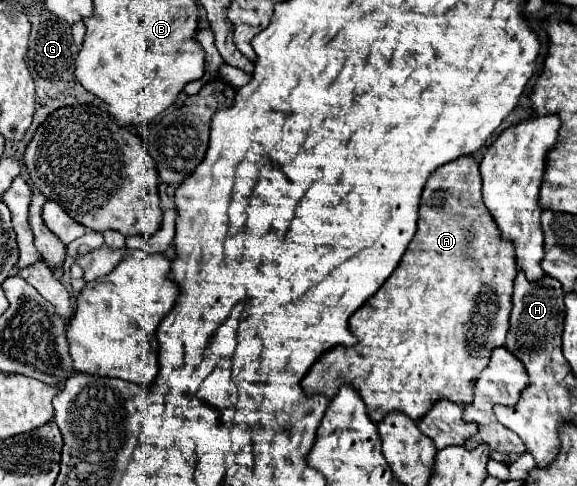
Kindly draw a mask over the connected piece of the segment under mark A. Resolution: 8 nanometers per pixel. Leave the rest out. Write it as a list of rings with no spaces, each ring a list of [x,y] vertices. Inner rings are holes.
[[[462,155],[454,161],[438,167],[428,177],[426,187],[422,191],[422,199],[420,199],[418,231],[416,231],[414,239],[410,241],[402,261],[398,263],[394,273],[386,279],[386,283],[350,317],[350,331],[358,337],[358,343],[354,347],[334,347],[334,349],[328,349],[326,353],[322,353],[322,357],[312,365],[312,369],[302,379],[302,387],[306,389],[306,393],[324,393],[326,397],[334,397],[334,393],[344,383],[352,383],[354,387],[358,387],[358,393],[366,403],[366,409],[368,409],[368,415],[372,421],[380,421],[390,411],[402,411],[410,419],[418,421],[418,417],[422,417],[422,413],[426,413],[426,409],[430,409],[430,405],[438,397],[446,397],[454,403],[470,403],[472,401],[472,389],[474,389],[480,373],[486,369],[492,349],[504,345],[504,339],[506,339],[506,333],[510,327],[508,317],[512,311],[512,281],[518,273],[516,257],[514,257],[514,243],[500,235],[500,229],[498,229],[496,221],[492,219],[490,211],[486,209],[486,205],[480,205],[480,187],[482,187],[482,181],[480,181],[480,171],[478,171],[478,161],[472,155]]]

